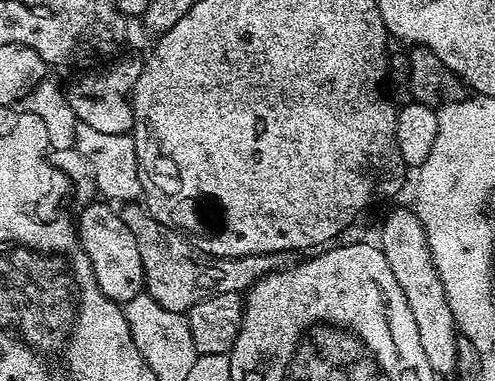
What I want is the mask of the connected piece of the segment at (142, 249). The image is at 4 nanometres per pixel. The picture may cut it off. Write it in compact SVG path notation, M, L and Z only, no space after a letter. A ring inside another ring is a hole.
M137 205L122 206L119 214L127 229L135 233L135 245L139 245L139 257L143 257L144 290L165 309L187 313L196 303L212 295L248 292L264 275L283 271L295 262L292 251L243 255L240 259L210 257L200 246L192 247L189 244L192 242L182 232L155 221L144 206L133 206Z

